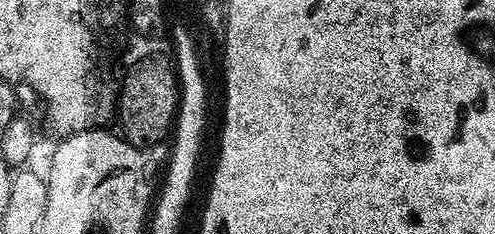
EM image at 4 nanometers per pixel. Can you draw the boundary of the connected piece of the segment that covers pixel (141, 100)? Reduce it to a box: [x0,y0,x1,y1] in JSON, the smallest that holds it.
[117,55,180,149]

